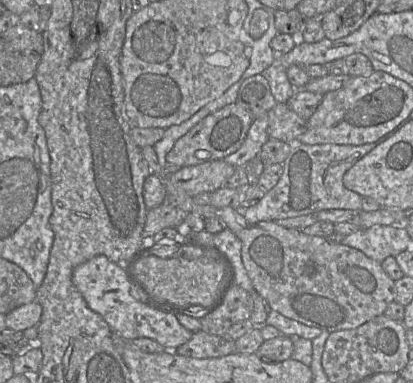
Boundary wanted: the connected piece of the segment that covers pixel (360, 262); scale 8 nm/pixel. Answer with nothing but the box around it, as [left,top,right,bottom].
[141,146,395,333]

